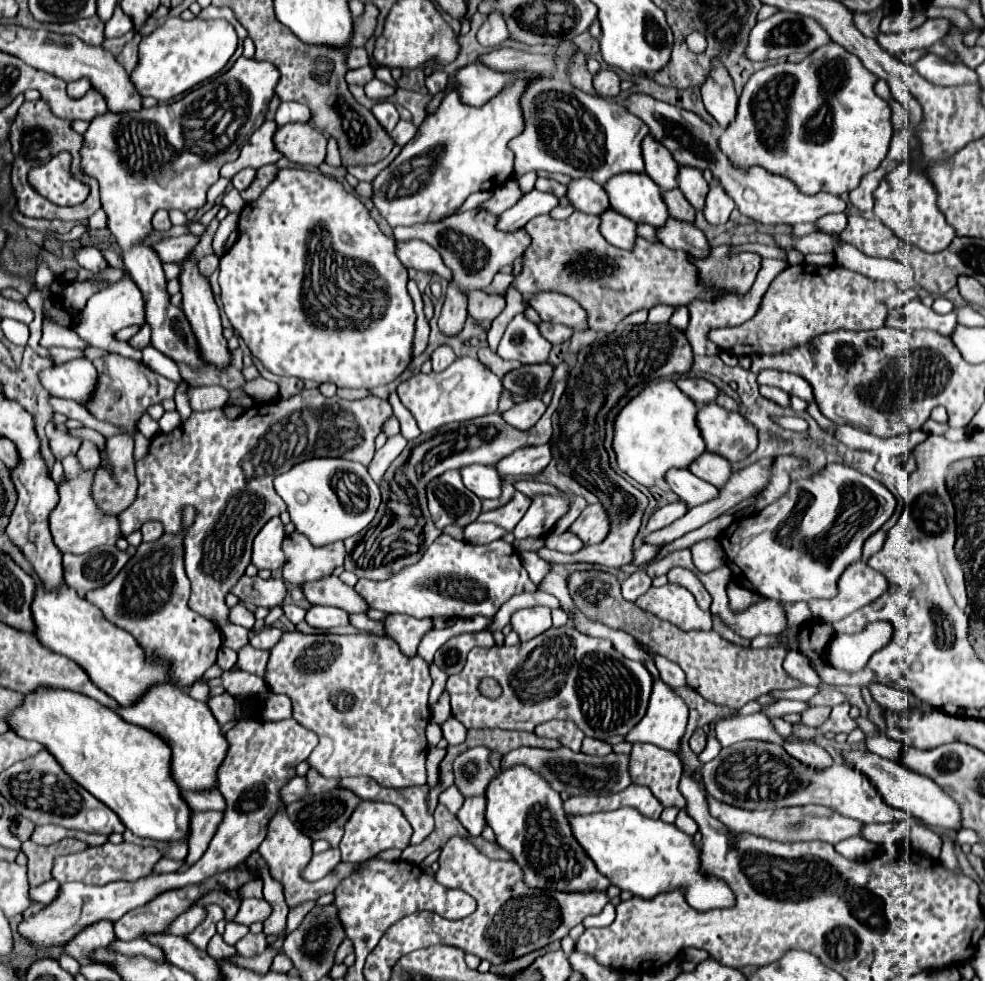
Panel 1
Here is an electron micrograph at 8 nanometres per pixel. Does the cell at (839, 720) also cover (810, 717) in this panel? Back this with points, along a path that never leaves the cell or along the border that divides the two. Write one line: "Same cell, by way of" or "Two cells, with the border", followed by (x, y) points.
Two cells, with the border (820, 727), (830, 717), (831, 711), (833, 711), (833, 707)

